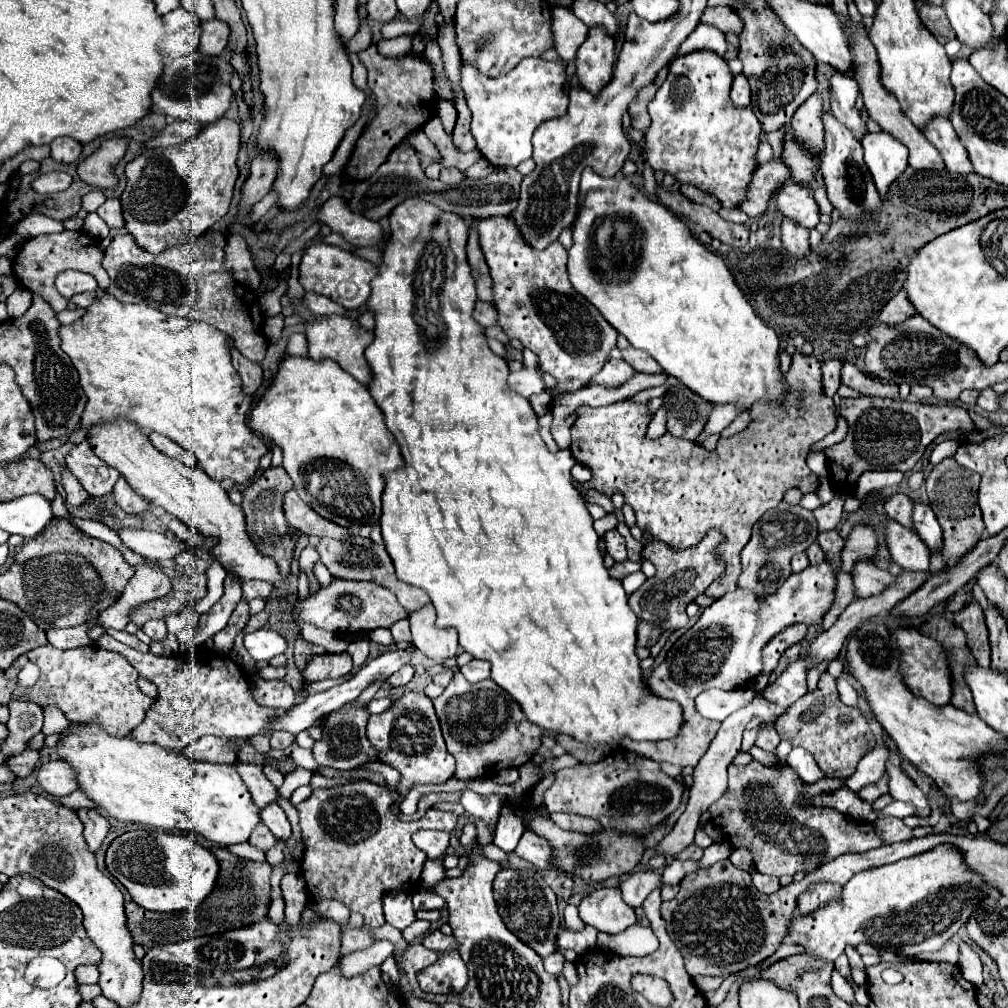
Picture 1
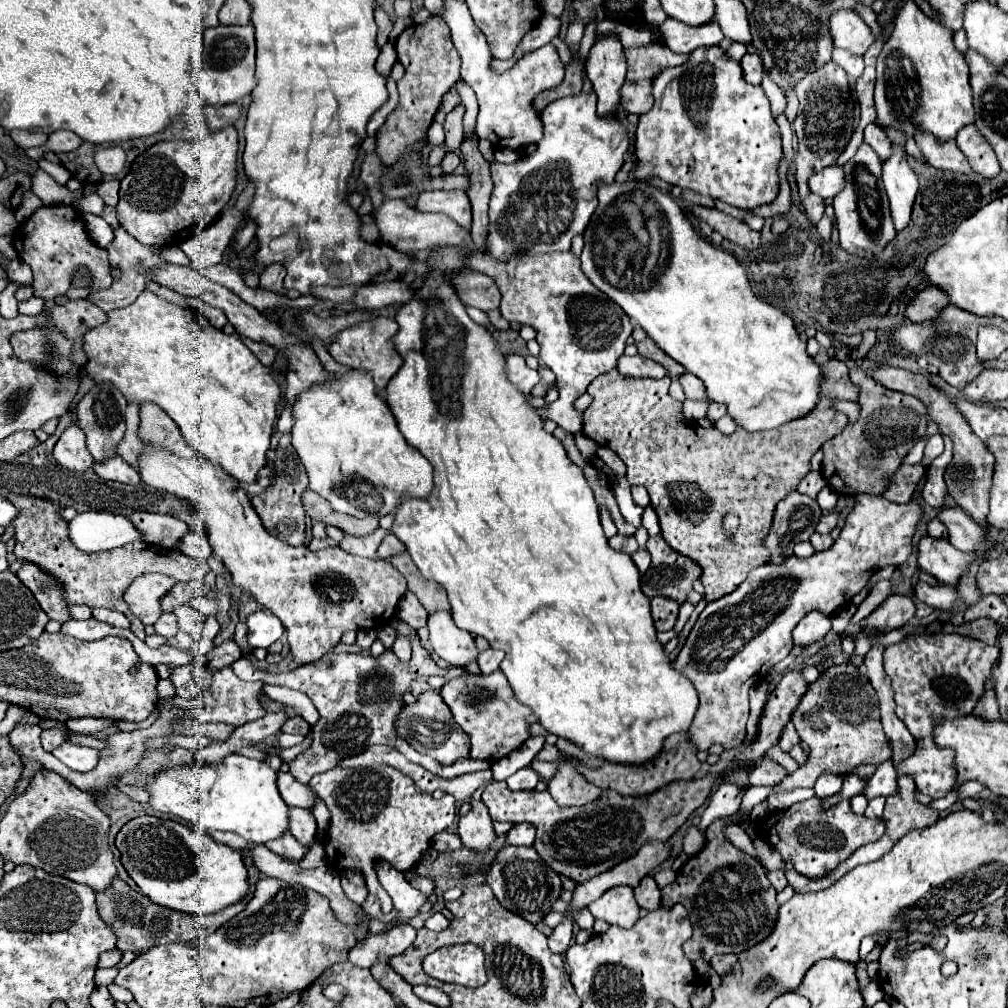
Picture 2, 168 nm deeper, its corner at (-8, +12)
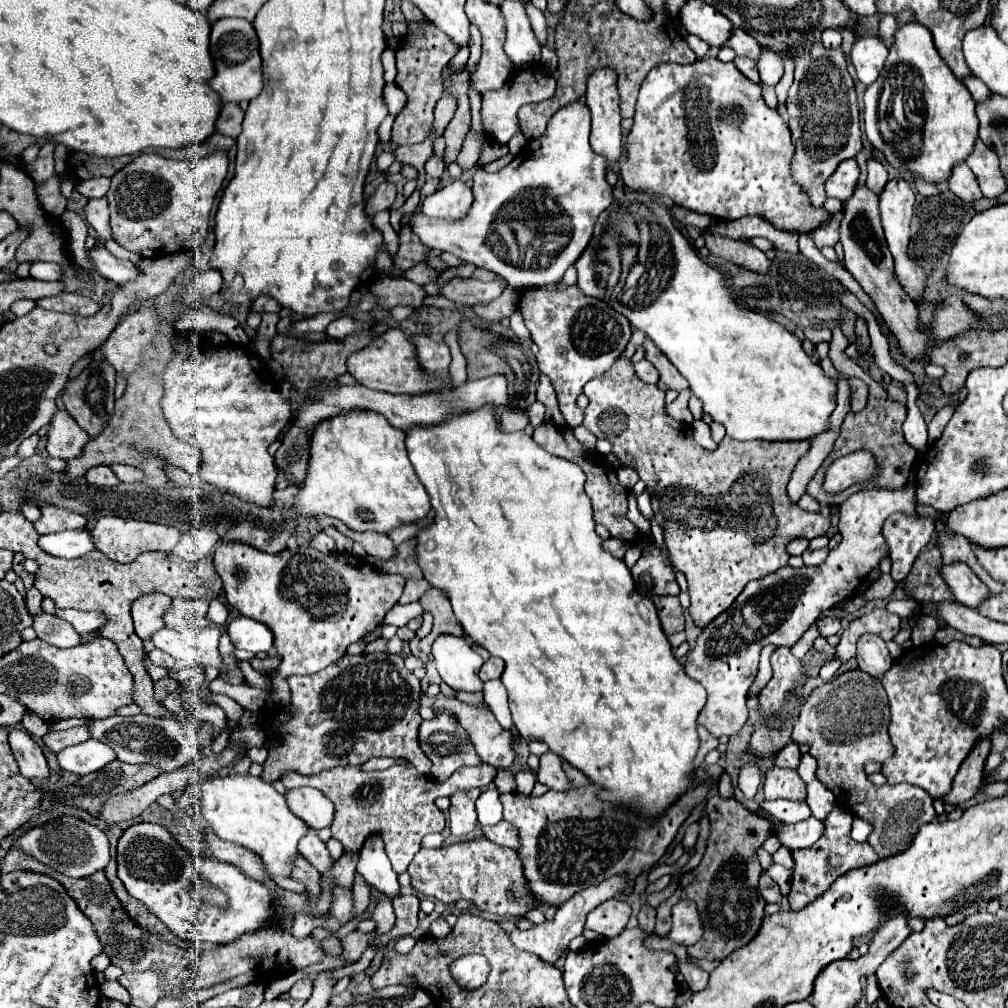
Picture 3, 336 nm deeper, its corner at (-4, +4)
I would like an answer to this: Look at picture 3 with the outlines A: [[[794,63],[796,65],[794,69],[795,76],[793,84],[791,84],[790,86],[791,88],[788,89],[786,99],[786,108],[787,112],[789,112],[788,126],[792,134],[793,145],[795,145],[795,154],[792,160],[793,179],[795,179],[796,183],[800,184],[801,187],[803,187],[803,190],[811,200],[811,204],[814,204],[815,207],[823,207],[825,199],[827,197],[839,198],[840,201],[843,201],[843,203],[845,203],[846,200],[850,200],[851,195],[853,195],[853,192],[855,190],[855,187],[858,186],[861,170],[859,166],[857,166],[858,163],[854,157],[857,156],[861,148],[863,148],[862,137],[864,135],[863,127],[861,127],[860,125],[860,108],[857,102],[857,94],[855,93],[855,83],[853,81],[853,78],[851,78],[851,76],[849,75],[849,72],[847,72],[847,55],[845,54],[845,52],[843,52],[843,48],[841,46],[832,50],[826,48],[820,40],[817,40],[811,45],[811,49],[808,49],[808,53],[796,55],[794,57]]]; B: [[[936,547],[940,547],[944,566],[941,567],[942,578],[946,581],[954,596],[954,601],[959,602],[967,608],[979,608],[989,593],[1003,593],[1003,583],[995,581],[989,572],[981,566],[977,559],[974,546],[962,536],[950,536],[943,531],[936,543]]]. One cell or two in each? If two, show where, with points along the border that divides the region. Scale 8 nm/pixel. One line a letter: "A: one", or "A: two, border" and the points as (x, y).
A: two, border (853, 158), (843, 159), (827, 178), (824, 189), (828, 196)
B: two, border (944, 565), (953, 562), (963, 562), (990, 592)

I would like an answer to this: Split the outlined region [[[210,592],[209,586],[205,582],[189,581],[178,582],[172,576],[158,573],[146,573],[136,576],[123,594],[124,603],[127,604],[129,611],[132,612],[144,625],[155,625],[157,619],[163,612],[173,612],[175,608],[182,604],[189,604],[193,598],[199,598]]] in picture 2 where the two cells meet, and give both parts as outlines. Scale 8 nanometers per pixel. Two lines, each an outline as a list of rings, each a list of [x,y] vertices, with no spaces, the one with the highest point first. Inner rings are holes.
[[[146,573],[136,576],[123,594],[124,603],[144,625],[155,625],[161,617],[160,598],[173,589],[178,582],[172,576]]]
[[[177,582],[171,591],[160,598],[161,610],[163,612],[173,612],[175,608],[180,607],[182,604],[189,604],[191,599],[199,598],[209,592],[209,586],[205,582]]]

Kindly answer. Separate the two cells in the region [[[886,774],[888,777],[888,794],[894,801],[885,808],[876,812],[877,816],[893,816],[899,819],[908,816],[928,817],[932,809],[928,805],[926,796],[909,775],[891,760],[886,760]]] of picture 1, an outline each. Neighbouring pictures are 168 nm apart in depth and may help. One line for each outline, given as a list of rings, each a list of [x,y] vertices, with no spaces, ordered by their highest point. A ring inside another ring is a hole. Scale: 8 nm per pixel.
[[[889,759],[886,760],[885,767],[888,777],[888,794],[891,794],[894,801],[908,803],[916,807],[918,818],[930,816],[932,809],[928,805],[928,796],[915,785],[909,775]]]
[[[893,801],[891,804],[887,805],[885,808],[876,812],[877,816],[893,816],[899,819],[907,818],[908,816],[916,816],[916,807],[908,803],[900,803],[898,801]]]

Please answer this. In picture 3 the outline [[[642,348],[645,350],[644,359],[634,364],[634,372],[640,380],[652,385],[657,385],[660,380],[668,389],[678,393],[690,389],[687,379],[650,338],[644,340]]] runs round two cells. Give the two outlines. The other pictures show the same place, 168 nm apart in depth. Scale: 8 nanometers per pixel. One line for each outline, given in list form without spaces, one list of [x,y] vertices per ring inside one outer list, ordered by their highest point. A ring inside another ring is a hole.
[[[646,338],[642,348],[645,350],[644,359],[651,361],[652,366],[655,366],[659,372],[660,381],[667,386],[668,389],[675,390],[678,393],[681,390],[690,389],[689,383],[674,364],[663,355],[663,352],[655,346],[655,343]]]
[[[646,359],[634,364],[634,372],[646,384],[657,385],[660,380],[659,372],[657,372],[655,366],[652,366],[651,361]]]

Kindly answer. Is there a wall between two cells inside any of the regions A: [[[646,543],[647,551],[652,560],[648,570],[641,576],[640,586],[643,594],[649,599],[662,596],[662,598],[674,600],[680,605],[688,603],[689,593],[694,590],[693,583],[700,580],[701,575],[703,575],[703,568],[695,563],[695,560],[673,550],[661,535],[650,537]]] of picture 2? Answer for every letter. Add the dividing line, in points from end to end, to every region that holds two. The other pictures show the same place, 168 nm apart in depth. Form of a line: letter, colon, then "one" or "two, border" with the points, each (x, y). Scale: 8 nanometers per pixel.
A: one

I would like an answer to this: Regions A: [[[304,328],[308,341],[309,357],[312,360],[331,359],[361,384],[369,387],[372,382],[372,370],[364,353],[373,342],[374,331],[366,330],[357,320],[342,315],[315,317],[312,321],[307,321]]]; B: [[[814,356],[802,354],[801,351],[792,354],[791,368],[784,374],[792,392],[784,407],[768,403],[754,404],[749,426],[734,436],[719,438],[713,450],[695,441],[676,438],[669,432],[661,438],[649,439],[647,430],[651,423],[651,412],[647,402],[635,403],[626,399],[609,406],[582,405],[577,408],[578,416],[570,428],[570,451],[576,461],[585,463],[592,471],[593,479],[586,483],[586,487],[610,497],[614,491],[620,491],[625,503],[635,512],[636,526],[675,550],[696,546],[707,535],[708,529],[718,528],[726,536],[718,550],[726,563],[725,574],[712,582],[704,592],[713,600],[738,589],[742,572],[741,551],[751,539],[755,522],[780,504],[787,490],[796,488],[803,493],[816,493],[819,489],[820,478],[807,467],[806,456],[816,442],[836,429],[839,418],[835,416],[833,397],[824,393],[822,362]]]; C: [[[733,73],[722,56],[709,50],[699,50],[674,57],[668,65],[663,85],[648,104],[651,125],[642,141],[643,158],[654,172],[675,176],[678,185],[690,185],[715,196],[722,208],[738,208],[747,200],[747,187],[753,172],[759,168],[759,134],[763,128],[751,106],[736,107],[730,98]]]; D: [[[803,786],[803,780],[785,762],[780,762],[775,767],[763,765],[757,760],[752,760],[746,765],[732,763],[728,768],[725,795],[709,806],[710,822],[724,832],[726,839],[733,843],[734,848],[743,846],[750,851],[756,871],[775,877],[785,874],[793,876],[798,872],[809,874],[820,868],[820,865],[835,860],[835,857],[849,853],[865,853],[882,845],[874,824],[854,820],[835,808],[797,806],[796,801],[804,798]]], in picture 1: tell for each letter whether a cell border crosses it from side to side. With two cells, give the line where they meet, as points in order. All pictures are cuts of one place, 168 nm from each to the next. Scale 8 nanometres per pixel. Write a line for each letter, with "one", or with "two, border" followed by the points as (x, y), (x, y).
A: one
B: one
C: one
D: one

